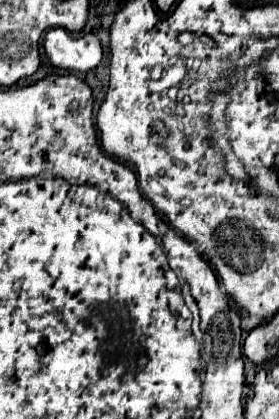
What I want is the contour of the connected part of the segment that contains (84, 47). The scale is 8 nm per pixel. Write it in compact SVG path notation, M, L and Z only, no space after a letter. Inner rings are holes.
M61 28L47 32L45 52L55 66L77 72L89 72L97 68L103 58L103 48L95 34L75 40Z

